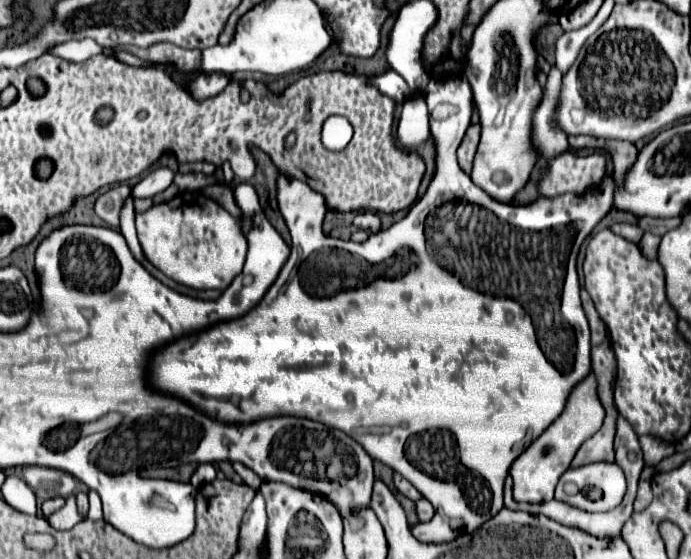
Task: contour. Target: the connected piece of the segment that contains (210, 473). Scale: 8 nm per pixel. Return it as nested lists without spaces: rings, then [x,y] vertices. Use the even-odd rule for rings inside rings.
[[[211,463],[199,464],[198,469],[196,469],[194,475],[192,475],[192,485],[194,485],[194,487],[200,487],[200,485],[204,485],[204,483],[210,483],[212,479],[216,478],[216,475],[217,472]]]

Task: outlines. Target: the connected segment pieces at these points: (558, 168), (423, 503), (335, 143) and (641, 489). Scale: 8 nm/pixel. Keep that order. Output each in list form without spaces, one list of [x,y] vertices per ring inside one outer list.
[[[566,151],[552,159],[540,183],[544,197],[556,197],[564,193],[584,193],[588,187],[598,185],[606,175],[606,159],[600,153],[576,155]]]
[[[420,499],[416,503],[416,511],[418,511],[420,521],[430,521],[434,517],[434,507],[432,507],[432,503],[428,503],[428,499]]]
[[[330,115],[328,121],[322,125],[322,145],[324,147],[336,147],[334,151],[340,151],[340,147],[346,147],[352,139],[352,125],[348,119],[340,115]]]
[[[640,481],[638,483],[638,495],[634,501],[634,511],[644,511],[652,501],[652,487],[650,481]]]

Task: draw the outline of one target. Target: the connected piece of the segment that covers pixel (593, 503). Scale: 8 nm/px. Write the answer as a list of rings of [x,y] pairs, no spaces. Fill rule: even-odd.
[[[590,463],[590,465],[584,465],[584,467],[568,469],[560,477],[560,483],[556,487],[556,499],[558,501],[564,501],[564,503],[574,505],[574,507],[584,509],[584,511],[610,511],[610,509],[614,509],[622,503],[624,493],[626,493],[626,477],[624,477],[624,471],[616,463]],[[568,481],[576,483],[580,487],[580,493],[566,495],[562,487]]]

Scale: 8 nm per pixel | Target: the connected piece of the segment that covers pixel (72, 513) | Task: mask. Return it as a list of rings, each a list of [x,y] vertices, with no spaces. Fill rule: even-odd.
[[[72,495],[66,499],[66,505],[56,511],[56,515],[48,517],[48,521],[52,523],[52,527],[60,529],[60,531],[66,531],[66,529],[72,529],[76,523],[84,521],[85,517],[78,513],[78,507],[76,507],[76,497]]]

